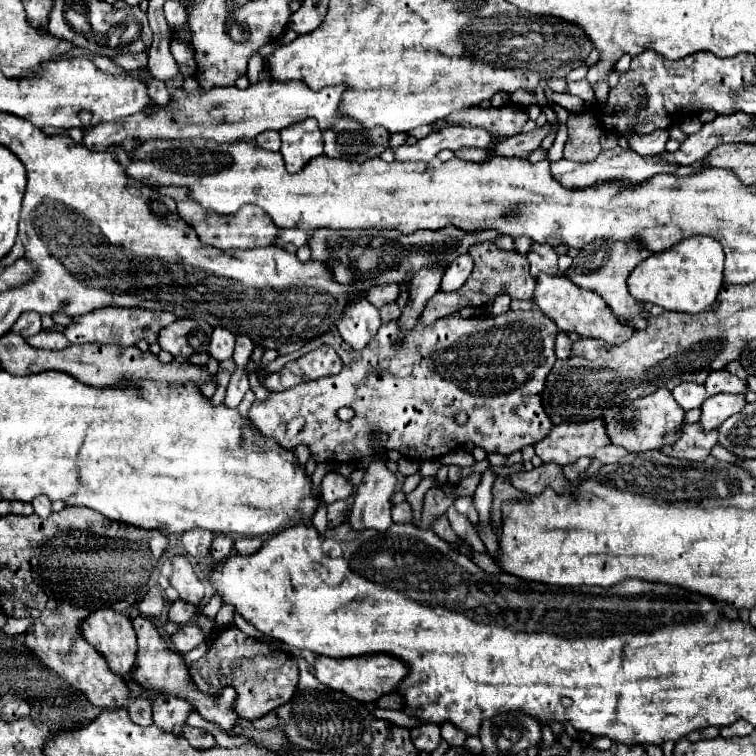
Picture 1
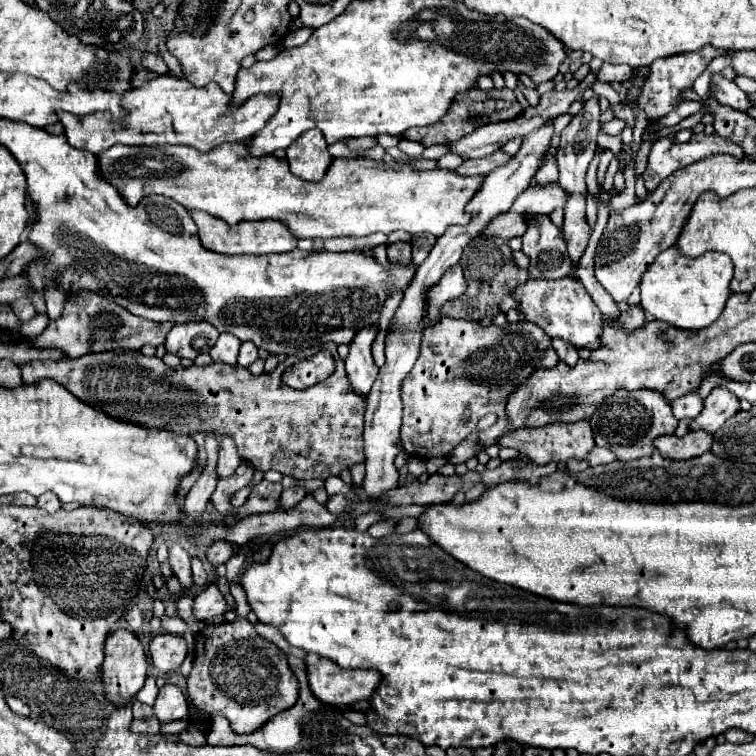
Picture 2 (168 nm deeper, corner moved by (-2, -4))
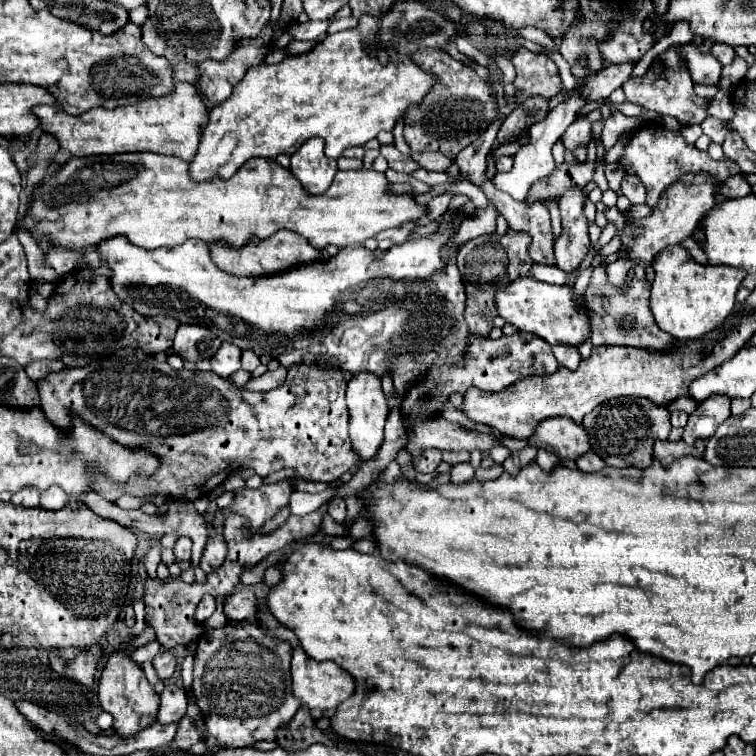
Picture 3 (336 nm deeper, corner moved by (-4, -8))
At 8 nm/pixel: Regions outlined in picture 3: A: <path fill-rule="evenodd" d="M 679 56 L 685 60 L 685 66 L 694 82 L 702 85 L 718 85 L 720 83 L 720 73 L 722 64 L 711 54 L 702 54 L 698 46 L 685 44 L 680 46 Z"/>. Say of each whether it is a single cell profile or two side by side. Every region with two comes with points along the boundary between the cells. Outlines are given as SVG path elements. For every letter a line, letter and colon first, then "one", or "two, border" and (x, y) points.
A: one

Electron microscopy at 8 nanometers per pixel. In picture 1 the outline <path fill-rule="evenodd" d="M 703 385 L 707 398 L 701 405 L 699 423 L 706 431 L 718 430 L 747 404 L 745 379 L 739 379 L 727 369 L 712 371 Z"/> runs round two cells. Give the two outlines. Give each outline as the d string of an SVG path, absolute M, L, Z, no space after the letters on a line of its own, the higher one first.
M727 369L712 371L704 382L707 397L722 393L738 394L747 392L745 379L727 371Z
M722 393L707 397L701 405L702 415L699 423L706 431L719 429L732 415L738 414L747 404L746 394Z

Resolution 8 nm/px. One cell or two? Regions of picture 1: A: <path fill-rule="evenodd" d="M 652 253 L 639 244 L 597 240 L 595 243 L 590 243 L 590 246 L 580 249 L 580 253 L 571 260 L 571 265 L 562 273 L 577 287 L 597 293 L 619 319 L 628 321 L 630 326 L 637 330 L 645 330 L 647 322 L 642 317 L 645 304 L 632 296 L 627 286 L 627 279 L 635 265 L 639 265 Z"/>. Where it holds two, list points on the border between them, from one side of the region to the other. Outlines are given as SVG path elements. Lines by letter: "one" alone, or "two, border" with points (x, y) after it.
A: one

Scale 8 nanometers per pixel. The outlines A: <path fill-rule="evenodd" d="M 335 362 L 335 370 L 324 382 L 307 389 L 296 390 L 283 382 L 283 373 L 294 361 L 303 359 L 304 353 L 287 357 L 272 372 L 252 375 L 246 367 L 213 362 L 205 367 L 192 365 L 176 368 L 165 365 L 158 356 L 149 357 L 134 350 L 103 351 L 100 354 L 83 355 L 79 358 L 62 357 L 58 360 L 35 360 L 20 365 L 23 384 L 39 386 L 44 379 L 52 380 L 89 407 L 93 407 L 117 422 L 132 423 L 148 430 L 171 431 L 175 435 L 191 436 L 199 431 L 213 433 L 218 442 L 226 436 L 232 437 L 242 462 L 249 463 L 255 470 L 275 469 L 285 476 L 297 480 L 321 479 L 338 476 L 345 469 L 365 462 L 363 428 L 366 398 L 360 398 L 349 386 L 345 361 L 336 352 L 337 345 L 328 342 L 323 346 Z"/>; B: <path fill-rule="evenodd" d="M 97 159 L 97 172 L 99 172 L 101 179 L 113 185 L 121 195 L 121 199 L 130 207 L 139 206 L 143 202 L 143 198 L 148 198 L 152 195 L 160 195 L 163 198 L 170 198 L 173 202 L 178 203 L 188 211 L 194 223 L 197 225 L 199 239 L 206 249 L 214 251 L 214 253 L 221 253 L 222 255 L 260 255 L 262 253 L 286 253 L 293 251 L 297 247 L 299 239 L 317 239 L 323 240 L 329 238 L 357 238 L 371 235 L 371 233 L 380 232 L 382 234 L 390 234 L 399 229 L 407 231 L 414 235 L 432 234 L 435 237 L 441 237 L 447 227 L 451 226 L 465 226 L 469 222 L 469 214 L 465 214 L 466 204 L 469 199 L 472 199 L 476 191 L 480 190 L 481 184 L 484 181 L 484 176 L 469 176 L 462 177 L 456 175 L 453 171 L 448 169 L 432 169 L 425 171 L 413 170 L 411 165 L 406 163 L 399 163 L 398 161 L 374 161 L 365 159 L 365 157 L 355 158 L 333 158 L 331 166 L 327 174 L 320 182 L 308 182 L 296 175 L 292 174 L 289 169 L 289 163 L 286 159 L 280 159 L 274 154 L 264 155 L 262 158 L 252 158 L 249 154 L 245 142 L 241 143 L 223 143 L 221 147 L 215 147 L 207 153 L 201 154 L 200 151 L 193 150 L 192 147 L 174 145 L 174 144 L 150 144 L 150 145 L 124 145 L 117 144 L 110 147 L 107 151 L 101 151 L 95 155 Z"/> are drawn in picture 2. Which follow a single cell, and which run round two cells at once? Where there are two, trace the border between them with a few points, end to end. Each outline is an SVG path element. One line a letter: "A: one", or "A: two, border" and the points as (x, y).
A: one
B: two, border (189, 212), (199, 210), (229, 225), (266, 218), (281, 221), (297, 238)

